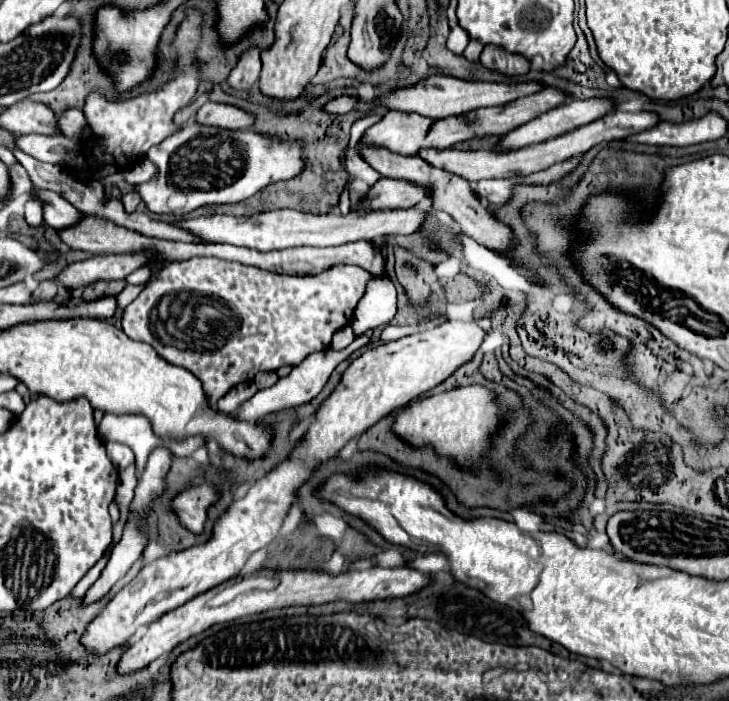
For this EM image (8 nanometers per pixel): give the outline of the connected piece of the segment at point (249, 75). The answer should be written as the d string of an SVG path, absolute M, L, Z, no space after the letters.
M248 49L240 55L236 67L232 69L228 83L238 89L250 89L260 77L260 51Z

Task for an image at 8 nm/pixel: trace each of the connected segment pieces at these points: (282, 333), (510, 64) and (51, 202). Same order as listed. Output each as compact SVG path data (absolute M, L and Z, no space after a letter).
M192 257L188 261L170 263L156 275L150 277L142 293L124 309L122 329L130 339L150 343L168 363L194 373L212 407L216 407L218 399L232 387L252 383L256 373L276 371L284 365L294 367L310 353L328 349L332 335L350 323L368 281L372 281L372 273L358 265L338 263L320 275L298 277L278 275L218 257Z
M492 45L482 51L480 63L488 71L498 71L498 73L504 73L508 77L526 75L530 71L530 65L524 57L514 57L512 53L506 53L504 49L498 49L498 47L492 47Z
M34 187L32 191L34 191L34 197L42 201L44 223L48 227L64 229L66 225L74 225L74 221L82 217L82 213L74 205L70 205L62 195L48 189L38 189L38 187Z

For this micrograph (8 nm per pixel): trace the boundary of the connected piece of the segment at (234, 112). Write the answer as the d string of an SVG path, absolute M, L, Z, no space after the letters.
M208 101L206 105L202 105L196 115L198 123L226 127L226 129L252 129L254 119L256 117L244 109L238 109L234 105L214 103L214 101Z

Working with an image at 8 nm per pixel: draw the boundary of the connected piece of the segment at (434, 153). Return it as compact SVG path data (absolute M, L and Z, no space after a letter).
M614 111L608 113L588 125L582 125L570 133L564 133L560 137L554 137L546 143L538 143L532 147L524 147L524 149L516 149L516 151L508 151L508 153L498 153L498 151L460 151L460 149L422 149L418 153L420 159L424 159L426 163L430 163L432 167L444 169L448 173L456 173L460 177L464 177L470 183L476 183L480 179L510 179L510 177L524 177L536 171L542 171L554 163L562 163L566 159L570 159L572 155L578 153L586 153L588 149L592 149L594 145L602 143L602 141L616 141L616 139L624 139L628 135L640 133L650 129L650 125L656 125L658 117L654 113L626 113L626 111Z

